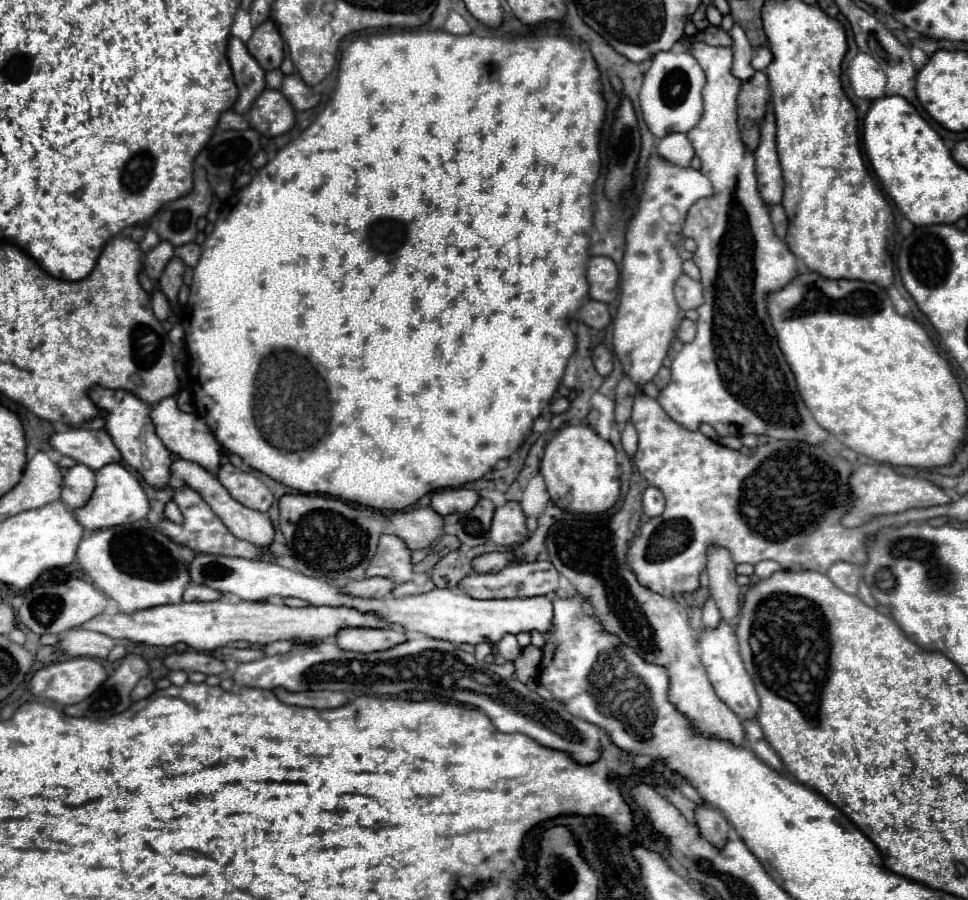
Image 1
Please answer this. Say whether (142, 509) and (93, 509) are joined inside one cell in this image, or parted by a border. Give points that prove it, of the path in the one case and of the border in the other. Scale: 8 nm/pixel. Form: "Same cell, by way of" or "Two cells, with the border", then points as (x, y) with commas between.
Same cell, by way of (108, 498)

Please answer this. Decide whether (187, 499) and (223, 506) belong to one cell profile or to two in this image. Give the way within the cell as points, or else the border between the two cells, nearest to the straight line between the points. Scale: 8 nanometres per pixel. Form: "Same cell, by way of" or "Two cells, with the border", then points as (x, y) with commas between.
Two cells, with the border (181, 483), (200, 493), (205, 503), (213, 509), (217, 517), (223, 521), (225, 527), (237, 539), (248, 541), (253, 545), (259, 546), (262, 550)

